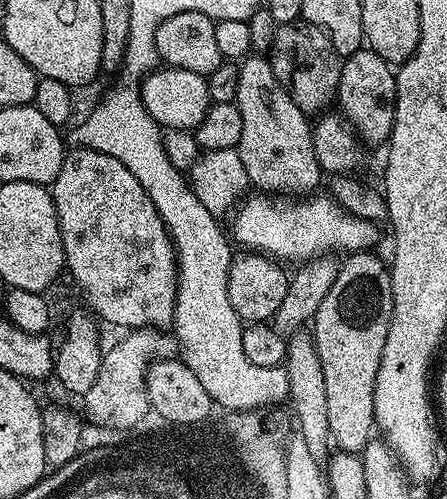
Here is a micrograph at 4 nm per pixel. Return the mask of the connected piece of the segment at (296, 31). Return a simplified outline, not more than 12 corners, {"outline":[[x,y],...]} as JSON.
{"outline":[[306,20],[280,24],[268,59],[310,118],[335,103],[343,57]]}

